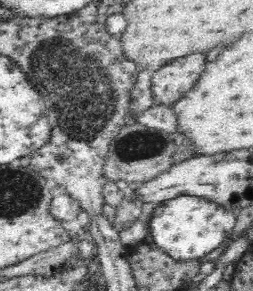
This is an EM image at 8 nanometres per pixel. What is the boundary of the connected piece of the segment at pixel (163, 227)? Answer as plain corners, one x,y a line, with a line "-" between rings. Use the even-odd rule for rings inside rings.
179,195
162,200
150,216
147,240
163,249
175,260
202,259
210,251
218,249
236,225
237,212
193,195

